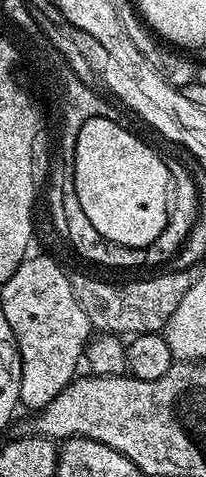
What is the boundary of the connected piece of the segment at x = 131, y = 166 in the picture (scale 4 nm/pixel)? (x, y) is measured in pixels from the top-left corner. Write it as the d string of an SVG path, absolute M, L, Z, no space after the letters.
M96 117L79 131L74 146L74 180L80 209L96 233L125 247L144 247L160 233L168 217L166 159L116 120Z

